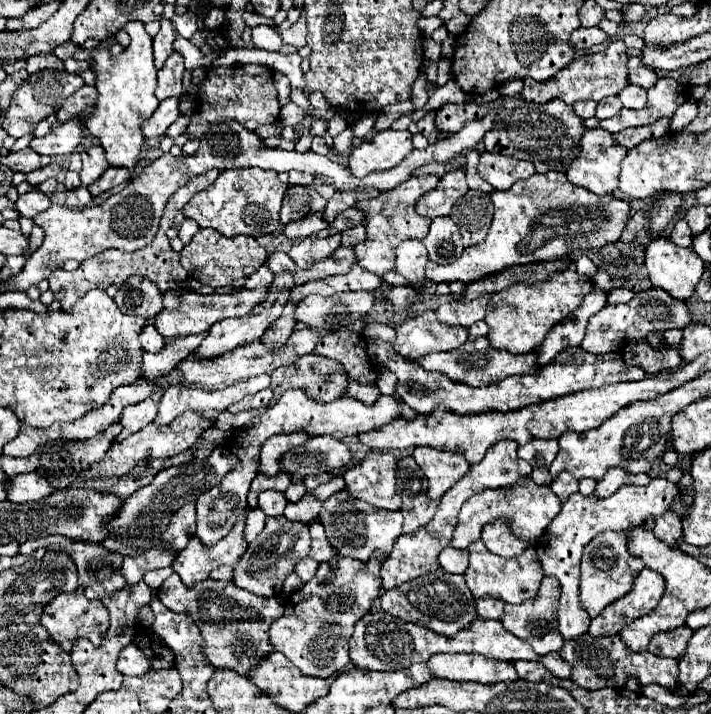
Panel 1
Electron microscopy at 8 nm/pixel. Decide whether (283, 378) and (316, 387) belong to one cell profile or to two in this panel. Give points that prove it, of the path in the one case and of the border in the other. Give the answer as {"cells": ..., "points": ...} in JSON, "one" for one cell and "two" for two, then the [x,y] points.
{"cells":"one","points":[[300,379]]}

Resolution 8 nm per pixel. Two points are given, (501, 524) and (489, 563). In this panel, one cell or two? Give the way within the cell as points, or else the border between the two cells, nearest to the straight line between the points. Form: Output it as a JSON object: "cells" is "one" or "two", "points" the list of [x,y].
{"cells":"two","points":[[480,539],[483,539],[485,546],[493,554],[503,558],[519,557],[530,545]]}

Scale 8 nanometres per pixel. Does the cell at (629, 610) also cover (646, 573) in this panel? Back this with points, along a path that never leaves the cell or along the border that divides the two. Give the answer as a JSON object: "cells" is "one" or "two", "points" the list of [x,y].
{"cells":"one","points":[[631,596]]}

